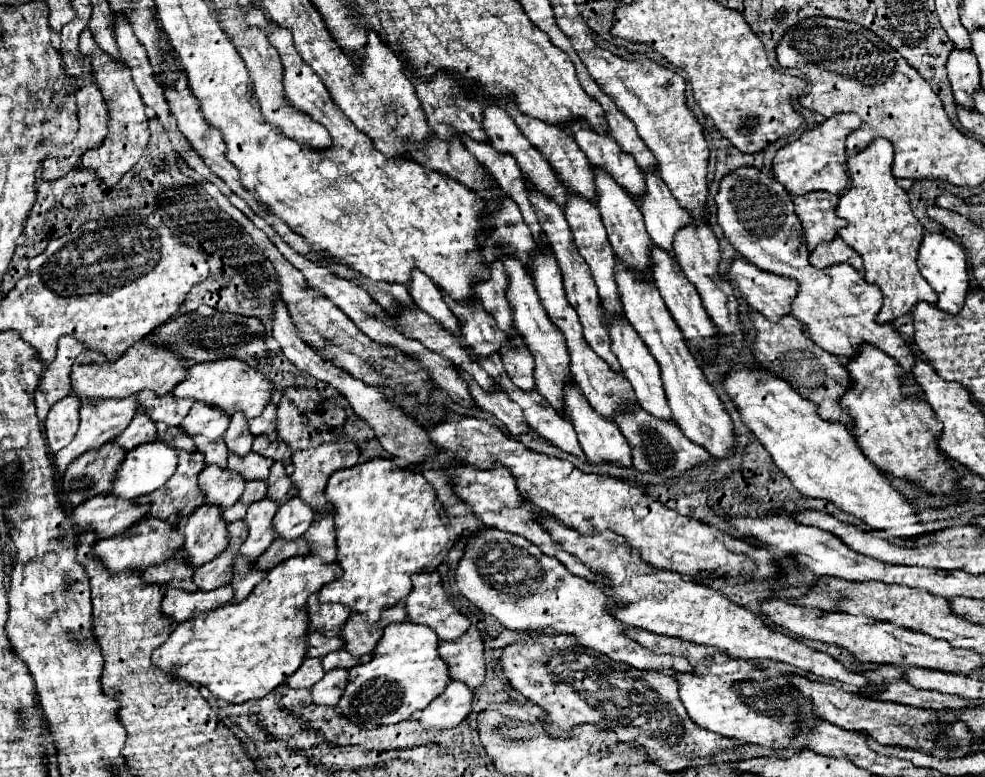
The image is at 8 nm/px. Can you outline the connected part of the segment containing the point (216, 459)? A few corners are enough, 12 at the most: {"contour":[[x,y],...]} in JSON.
{"contour":[[195,437],[207,465],[227,467],[225,441]]}

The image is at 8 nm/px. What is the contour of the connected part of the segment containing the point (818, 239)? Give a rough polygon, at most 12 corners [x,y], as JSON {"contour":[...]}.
{"contour":[[825,191],[795,197],[807,249],[835,239],[847,223],[839,197]]}

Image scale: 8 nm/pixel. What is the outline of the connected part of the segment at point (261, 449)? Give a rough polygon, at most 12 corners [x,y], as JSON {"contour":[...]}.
{"contour":[[257,437],[253,451],[273,459],[273,441]]}

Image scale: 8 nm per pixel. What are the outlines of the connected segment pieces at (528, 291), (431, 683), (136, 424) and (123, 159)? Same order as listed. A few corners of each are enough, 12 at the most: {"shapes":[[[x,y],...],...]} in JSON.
{"shapes":[[[501,255],[535,387],[557,411],[569,353],[521,261]],[[389,623],[335,709],[389,725],[449,683],[439,637]],[[137,413],[125,431],[113,439],[131,451],[155,441],[155,423]],[[89,29],[79,51],[109,109],[109,133],[81,155],[119,183],[149,141],[133,69],[99,49]]]}

